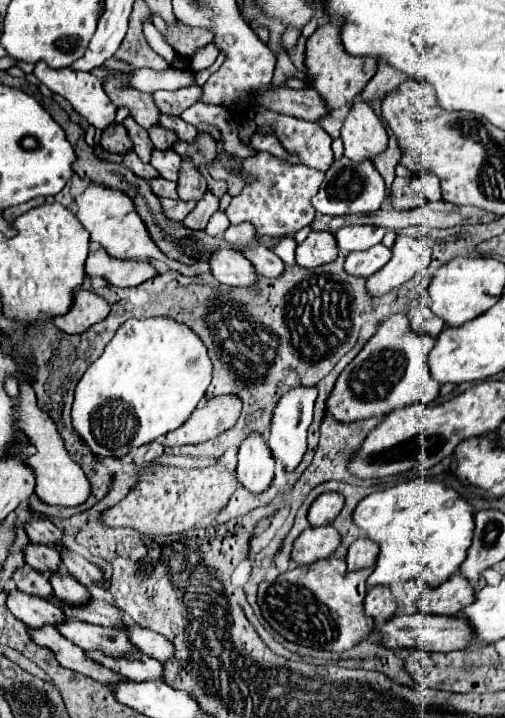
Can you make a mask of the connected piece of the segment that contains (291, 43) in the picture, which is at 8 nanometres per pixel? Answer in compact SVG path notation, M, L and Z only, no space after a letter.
M290 26L285 29L285 32L282 35L281 40L282 44L284 44L284 47L286 48L287 53L289 53L290 50L296 45L300 35L301 35L300 30L290 28Z

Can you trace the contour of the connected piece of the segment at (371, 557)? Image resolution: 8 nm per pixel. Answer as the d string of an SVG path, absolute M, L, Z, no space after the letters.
M358 538L350 548L346 556L348 572L360 570L360 568L372 568L378 556L378 544L374 544L368 538Z

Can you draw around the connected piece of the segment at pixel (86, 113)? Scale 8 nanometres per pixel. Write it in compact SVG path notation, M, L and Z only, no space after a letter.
M36 62L34 66L34 76L46 86L50 88L52 92L64 96L72 108L84 116L94 128L108 128L110 124L114 124L114 116L116 116L116 106L112 104L112 100L106 96L104 88L102 88L102 82L92 74L92 72L80 72L80 70L72 70L72 68L60 68L60 70L54 70L50 68L46 62Z

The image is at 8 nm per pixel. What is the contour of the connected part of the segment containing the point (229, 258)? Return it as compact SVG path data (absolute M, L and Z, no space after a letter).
M232 248L214 250L210 258L210 268L220 284L236 288L236 286L252 286L256 282L254 266Z

